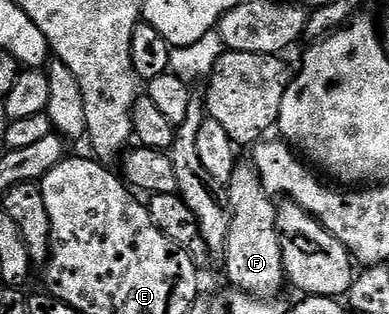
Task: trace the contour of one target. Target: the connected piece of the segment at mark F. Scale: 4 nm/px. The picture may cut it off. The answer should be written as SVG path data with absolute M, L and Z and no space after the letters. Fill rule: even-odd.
M239 162L234 168L234 173L228 185L230 194L230 225L228 226L228 242L226 249L222 251L221 263L226 263L226 276L229 283L239 292L246 292L250 296L259 298L274 298L279 295L282 284L287 283L286 271L284 270L284 258L282 247L278 237L278 210L275 201L260 182L258 171L253 163Z

